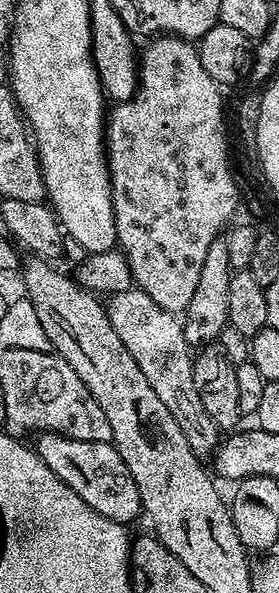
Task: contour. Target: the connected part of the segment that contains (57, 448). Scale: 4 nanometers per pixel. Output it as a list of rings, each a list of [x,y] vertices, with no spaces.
[[[50,431],[40,432],[36,439],[35,450],[43,465],[47,465],[47,469],[51,469],[51,473],[55,473],[63,485],[75,489],[75,493],[79,493],[79,497],[83,497],[83,501],[95,509],[95,513],[103,513],[103,517],[126,525],[132,524],[132,519],[142,518],[141,498],[135,477],[131,477],[131,469],[123,465],[123,457],[119,457],[112,443],[79,441]]]

